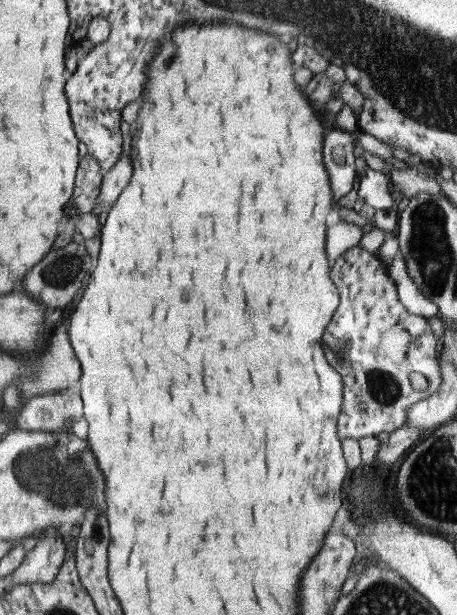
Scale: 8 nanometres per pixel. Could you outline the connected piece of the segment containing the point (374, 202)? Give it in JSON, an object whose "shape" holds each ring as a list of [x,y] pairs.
{"shape":[[[369,166],[363,171],[357,185],[358,198],[376,210],[389,209],[394,203],[390,176],[385,172],[376,171]]]}

